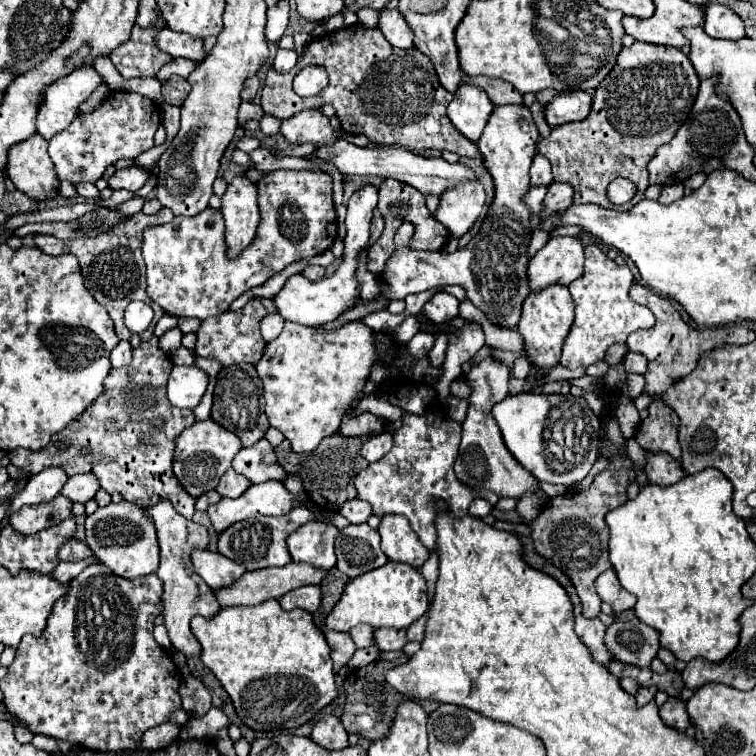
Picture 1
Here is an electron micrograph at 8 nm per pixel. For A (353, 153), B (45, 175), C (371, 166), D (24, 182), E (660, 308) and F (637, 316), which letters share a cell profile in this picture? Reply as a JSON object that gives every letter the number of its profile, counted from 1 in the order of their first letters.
{"A":1,"B":2,"C":1,"D":2,"E":3,"F":4}

